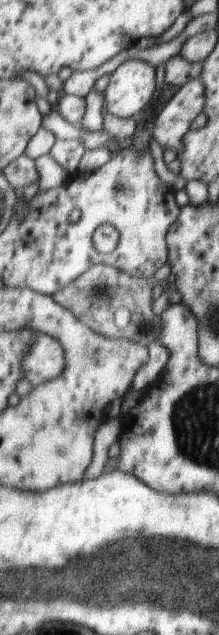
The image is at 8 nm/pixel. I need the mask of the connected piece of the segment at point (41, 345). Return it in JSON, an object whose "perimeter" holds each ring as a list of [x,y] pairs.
{"perimeter":[[[37,333],[35,347],[27,355],[27,377],[33,387],[49,383],[67,371],[67,351],[59,339]]]}

